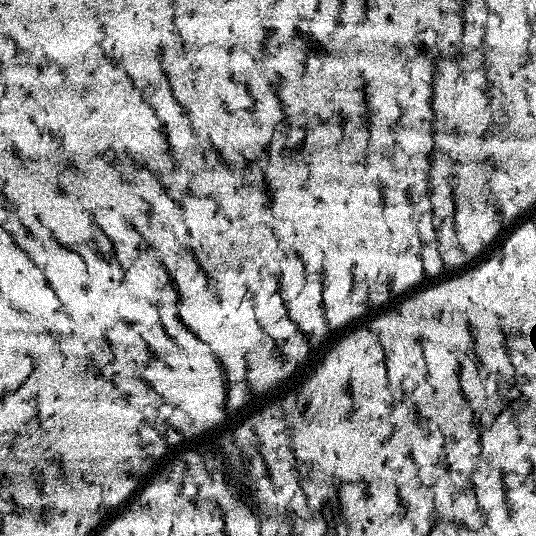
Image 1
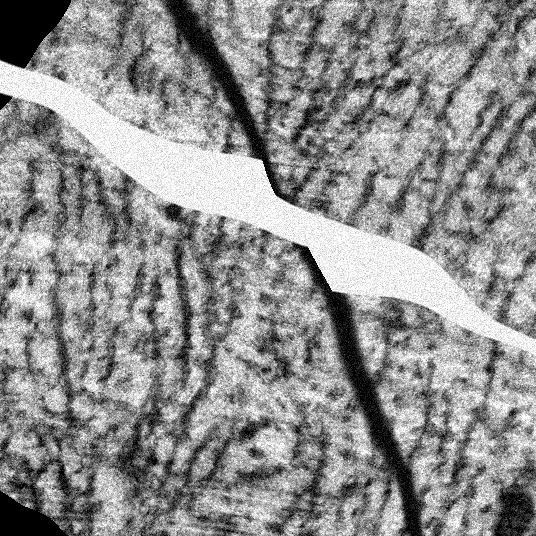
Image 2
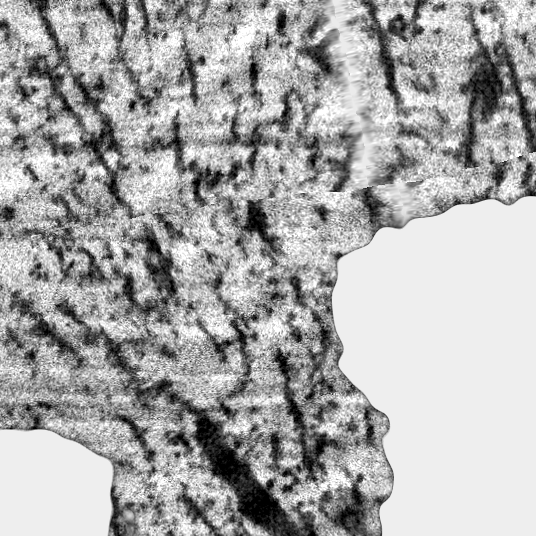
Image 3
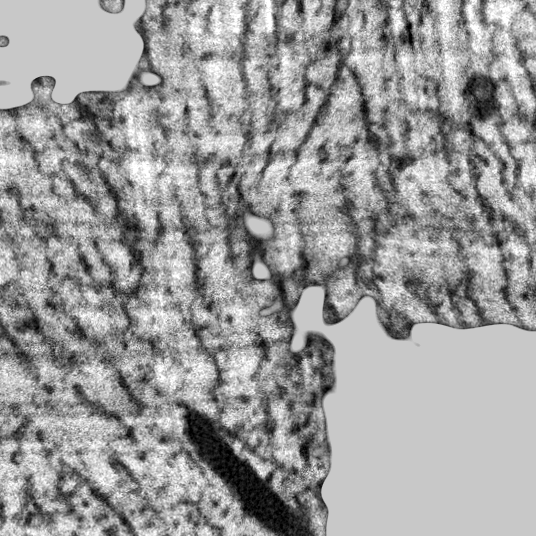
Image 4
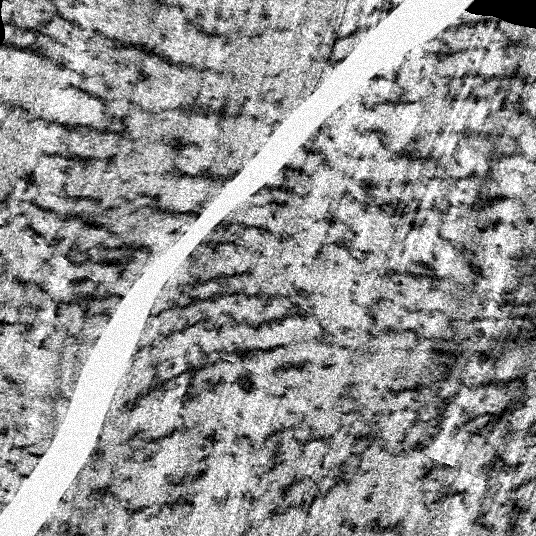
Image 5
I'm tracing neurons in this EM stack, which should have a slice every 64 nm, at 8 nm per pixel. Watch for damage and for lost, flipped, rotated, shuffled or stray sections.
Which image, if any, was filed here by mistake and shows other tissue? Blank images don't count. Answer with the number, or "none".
none

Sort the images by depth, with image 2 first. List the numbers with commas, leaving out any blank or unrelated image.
2, 5, 1, 3, 4

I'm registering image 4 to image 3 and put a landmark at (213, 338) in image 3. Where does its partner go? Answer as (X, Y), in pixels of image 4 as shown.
(188, 322)

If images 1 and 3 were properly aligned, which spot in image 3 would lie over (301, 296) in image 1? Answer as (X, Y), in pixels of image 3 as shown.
(293, 294)

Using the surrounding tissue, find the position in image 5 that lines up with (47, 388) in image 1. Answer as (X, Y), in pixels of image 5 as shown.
(327, 531)

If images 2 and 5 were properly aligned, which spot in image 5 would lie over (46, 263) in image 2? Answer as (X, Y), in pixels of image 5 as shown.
(330, 502)

